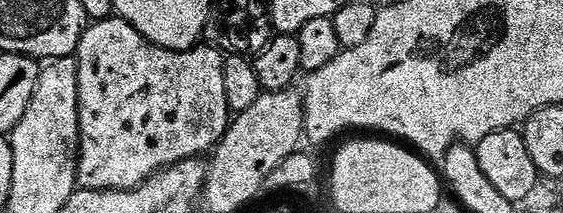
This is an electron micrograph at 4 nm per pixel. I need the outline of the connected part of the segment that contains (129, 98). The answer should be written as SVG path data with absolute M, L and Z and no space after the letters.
M118 16L100 22L92 21L84 29L77 51L78 185L85 190L134 190L136 179L140 176L150 176L176 162L199 158L203 153L206 155L223 139L229 125L223 59L220 51L206 44L196 45L194 50L166 50L154 46L145 36L141 36L141 32L137 32L135 26Z

